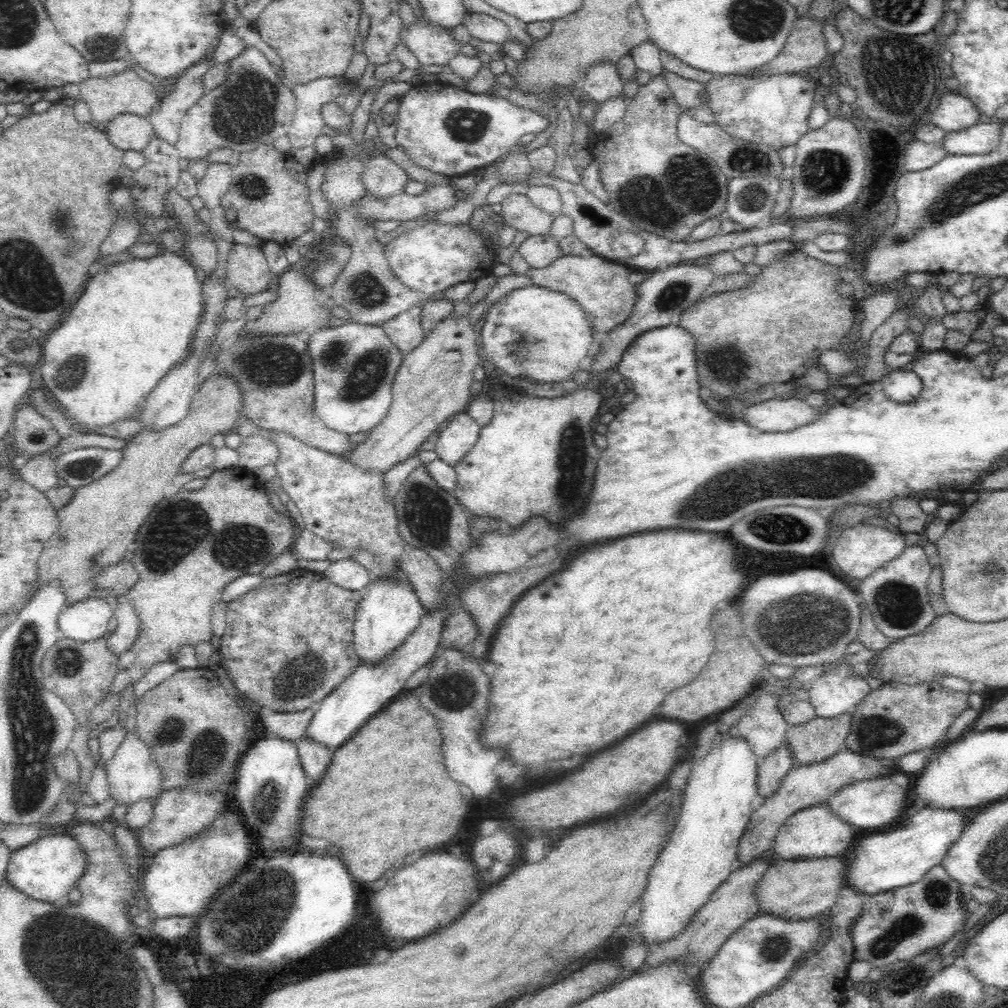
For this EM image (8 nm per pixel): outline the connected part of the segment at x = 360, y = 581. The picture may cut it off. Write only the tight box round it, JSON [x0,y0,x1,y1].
[324,560,370,592]

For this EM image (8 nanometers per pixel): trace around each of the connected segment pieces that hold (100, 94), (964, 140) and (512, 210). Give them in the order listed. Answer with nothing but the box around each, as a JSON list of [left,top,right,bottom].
[[80,70,162,124],[942,120,1000,156],[500,194,556,236]]

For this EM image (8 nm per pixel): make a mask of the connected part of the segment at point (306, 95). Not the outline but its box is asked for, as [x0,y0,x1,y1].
[288,76,348,150]

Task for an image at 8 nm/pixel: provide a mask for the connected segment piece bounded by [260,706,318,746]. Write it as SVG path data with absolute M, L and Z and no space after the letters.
M310 706L300 712L270 712L268 708L262 708L260 720L266 736L278 736L282 740L294 742L296 746L302 740L306 726L310 724L310 718L316 710L318 706Z

